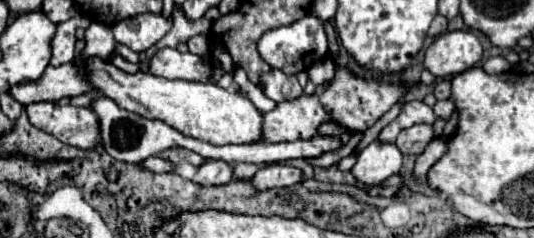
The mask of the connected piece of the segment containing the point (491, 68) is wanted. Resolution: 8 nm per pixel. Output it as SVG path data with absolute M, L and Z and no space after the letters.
M491 57L491 59L487 59L487 61L483 63L483 71L485 71L485 73L491 73L491 75L495 75L495 73L505 73L509 67L511 67L511 65L509 65L509 61L507 61L505 57Z

